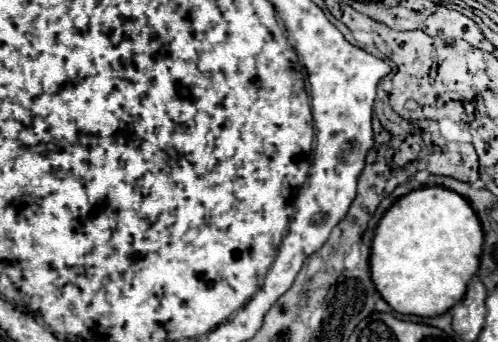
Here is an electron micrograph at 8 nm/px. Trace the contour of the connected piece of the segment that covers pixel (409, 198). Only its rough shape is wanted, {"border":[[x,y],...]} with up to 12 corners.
{"border":[[414,189],[380,219],[372,281],[398,313],[436,317],[478,271],[464,197]]}

